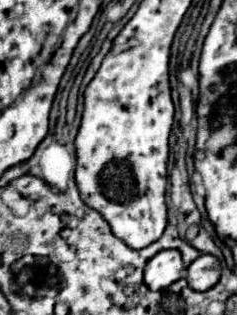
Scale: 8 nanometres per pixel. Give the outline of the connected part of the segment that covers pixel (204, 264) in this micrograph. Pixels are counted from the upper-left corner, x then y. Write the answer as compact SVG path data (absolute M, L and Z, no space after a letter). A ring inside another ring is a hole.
M201 255L187 269L187 283L193 291L207 291L219 281L221 269L219 261L213 255Z

